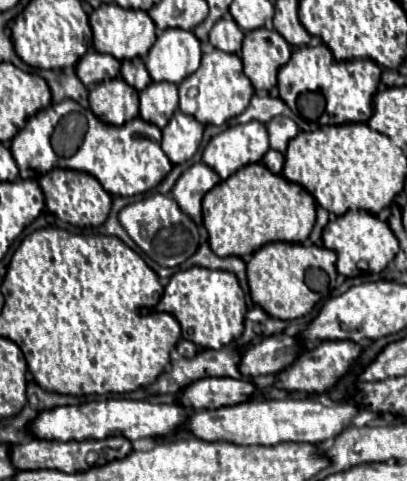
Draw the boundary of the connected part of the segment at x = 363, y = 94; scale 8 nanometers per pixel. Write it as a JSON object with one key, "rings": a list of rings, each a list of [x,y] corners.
{"rings":[[[325,44],[299,46],[293,50],[289,62],[279,70],[279,96],[287,106],[295,106],[301,92],[321,92],[325,98],[325,110],[319,116],[319,124],[351,124],[367,122],[373,114],[373,94],[381,78],[381,68],[371,60],[347,60],[339,62],[333,58]]]}

